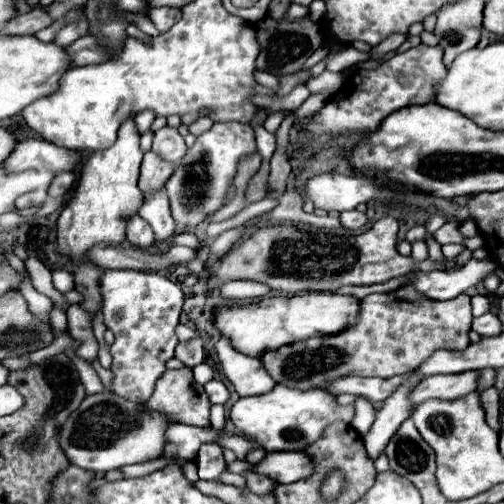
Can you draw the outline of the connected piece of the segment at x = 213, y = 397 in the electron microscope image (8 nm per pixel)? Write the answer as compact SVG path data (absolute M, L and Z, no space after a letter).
M210 380L208 384L204 384L204 390L206 390L212 404L224 404L228 400L228 396L230 396L228 388L224 386L222 380Z

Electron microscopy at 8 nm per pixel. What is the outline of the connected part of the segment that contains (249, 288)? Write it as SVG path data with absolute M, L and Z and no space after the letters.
M230 280L222 284L222 296L226 298L262 298L270 292L270 288L262 282L252 280Z

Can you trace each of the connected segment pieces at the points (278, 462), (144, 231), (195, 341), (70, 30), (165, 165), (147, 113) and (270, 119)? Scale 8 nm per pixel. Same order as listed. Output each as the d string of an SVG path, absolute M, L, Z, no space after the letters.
M268 452L250 472L280 484L292 484L312 474L312 460L304 452Z
M134 214L134 216L128 216L128 222L126 222L126 240L138 248L146 248L154 244L154 234L148 222L144 222L144 218Z
M196 336L188 342L178 342L176 346L176 354L174 354L184 366L198 366L200 362L204 362L204 348L202 348L202 338Z
M82 22L82 24L66 24L54 38L54 44L58 46L66 46L68 42L76 40L78 36L86 36L88 34L88 22Z
M146 152L140 170L140 190L146 194L150 190L162 188L168 182L168 178L174 174L174 170L176 170L174 162L166 162L158 154Z
M144 110L144 112L140 112L140 114L136 114L136 126L138 126L138 132L140 134L144 134L150 126L152 126L152 122L154 122L154 118L156 118L156 114L152 112L152 110Z
M283 111L270 112L264 122L264 127L266 130L268 130L268 132L275 134L284 117L285 116Z

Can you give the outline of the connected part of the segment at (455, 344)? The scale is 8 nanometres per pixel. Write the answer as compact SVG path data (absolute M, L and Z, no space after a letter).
M402 286L388 294L370 294L360 300L360 312L354 326L330 336L314 336L260 356L266 372L276 384L310 390L324 388L344 376L378 376L392 378L422 366L436 350L466 350L472 322L470 296L460 294L452 300L428 300L416 294L412 286Z

